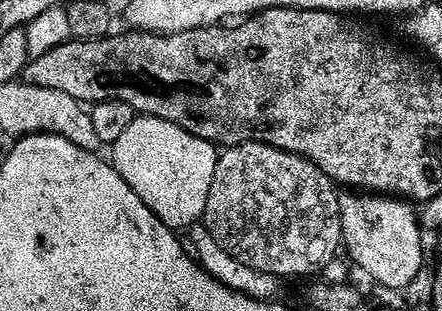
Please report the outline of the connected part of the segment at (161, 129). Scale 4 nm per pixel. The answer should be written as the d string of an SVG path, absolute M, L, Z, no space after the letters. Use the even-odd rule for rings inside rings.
M139 115L111 145L111 151L113 168L169 229L188 230L204 218L220 157L215 145L169 120Z

